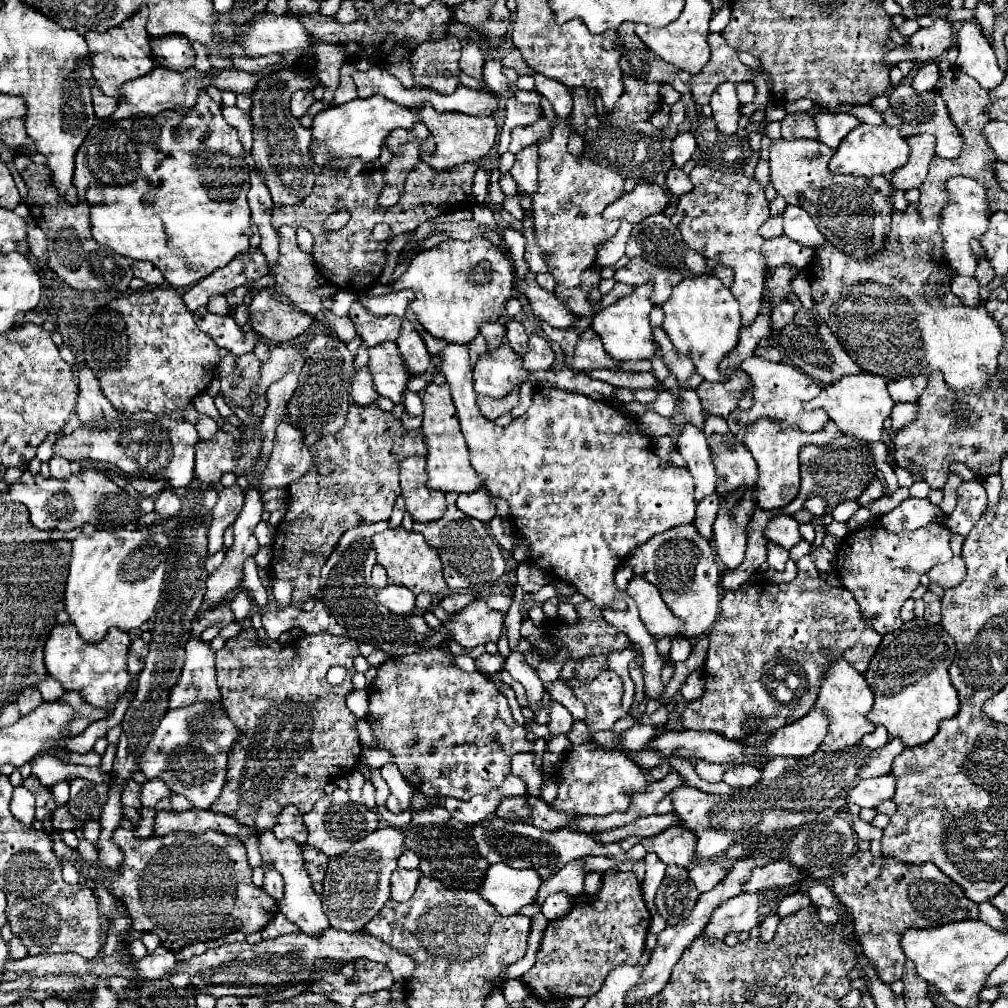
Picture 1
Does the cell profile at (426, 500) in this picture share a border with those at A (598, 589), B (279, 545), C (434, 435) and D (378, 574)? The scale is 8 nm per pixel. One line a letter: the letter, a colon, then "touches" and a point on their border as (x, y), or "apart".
A: apart
B: touches (399, 467)
C: touches (426, 479)
D: apart

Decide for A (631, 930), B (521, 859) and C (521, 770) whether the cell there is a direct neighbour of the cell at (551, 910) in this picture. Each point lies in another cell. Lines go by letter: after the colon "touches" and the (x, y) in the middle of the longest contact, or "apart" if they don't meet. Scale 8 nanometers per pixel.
A: touches (564, 914)
B: apart
C: apart

